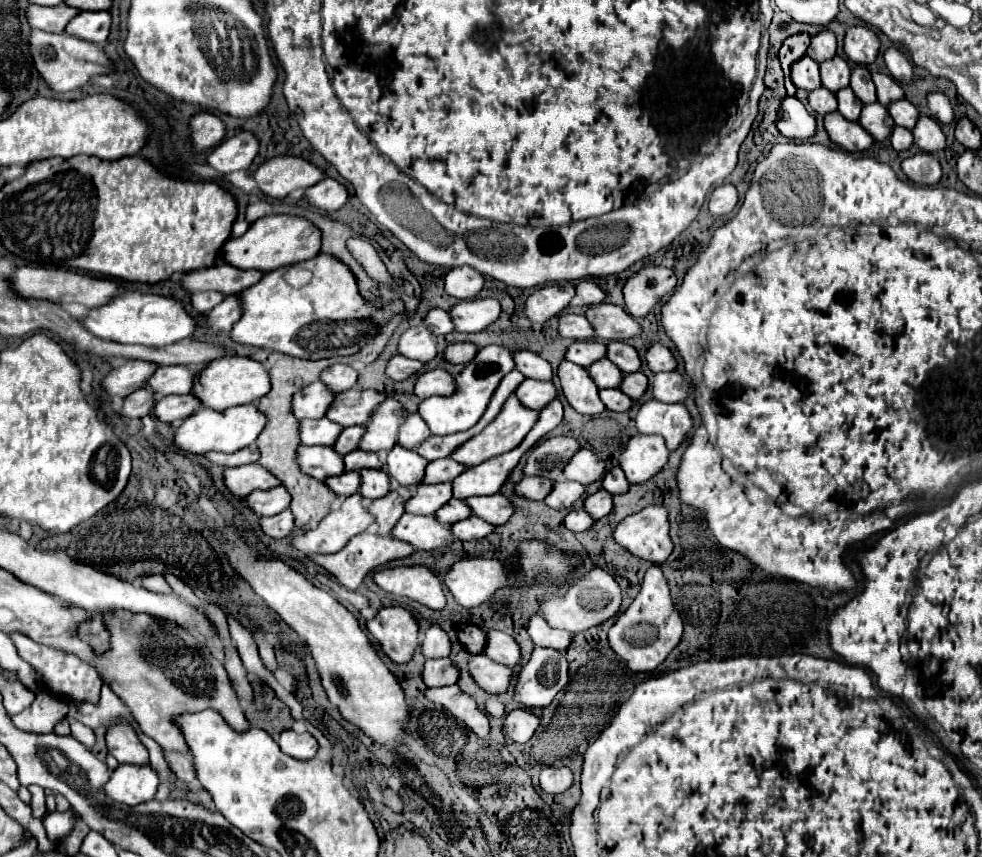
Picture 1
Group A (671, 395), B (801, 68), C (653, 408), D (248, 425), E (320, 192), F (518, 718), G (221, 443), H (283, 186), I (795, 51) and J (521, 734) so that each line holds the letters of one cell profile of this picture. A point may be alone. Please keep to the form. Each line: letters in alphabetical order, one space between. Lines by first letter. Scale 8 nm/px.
A
B
C
D G
E
F J
H
I

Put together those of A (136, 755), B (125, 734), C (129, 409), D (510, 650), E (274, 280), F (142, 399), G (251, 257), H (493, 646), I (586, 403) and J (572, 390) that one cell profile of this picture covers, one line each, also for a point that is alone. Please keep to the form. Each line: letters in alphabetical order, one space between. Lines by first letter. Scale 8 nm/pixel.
A B
C F
D H
E
G
I J

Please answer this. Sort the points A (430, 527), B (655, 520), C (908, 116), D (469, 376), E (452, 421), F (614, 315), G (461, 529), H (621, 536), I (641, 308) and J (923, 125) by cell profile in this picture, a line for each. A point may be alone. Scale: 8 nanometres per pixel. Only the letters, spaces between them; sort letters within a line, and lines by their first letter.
A
B H
C
D E
F
G
I
J

